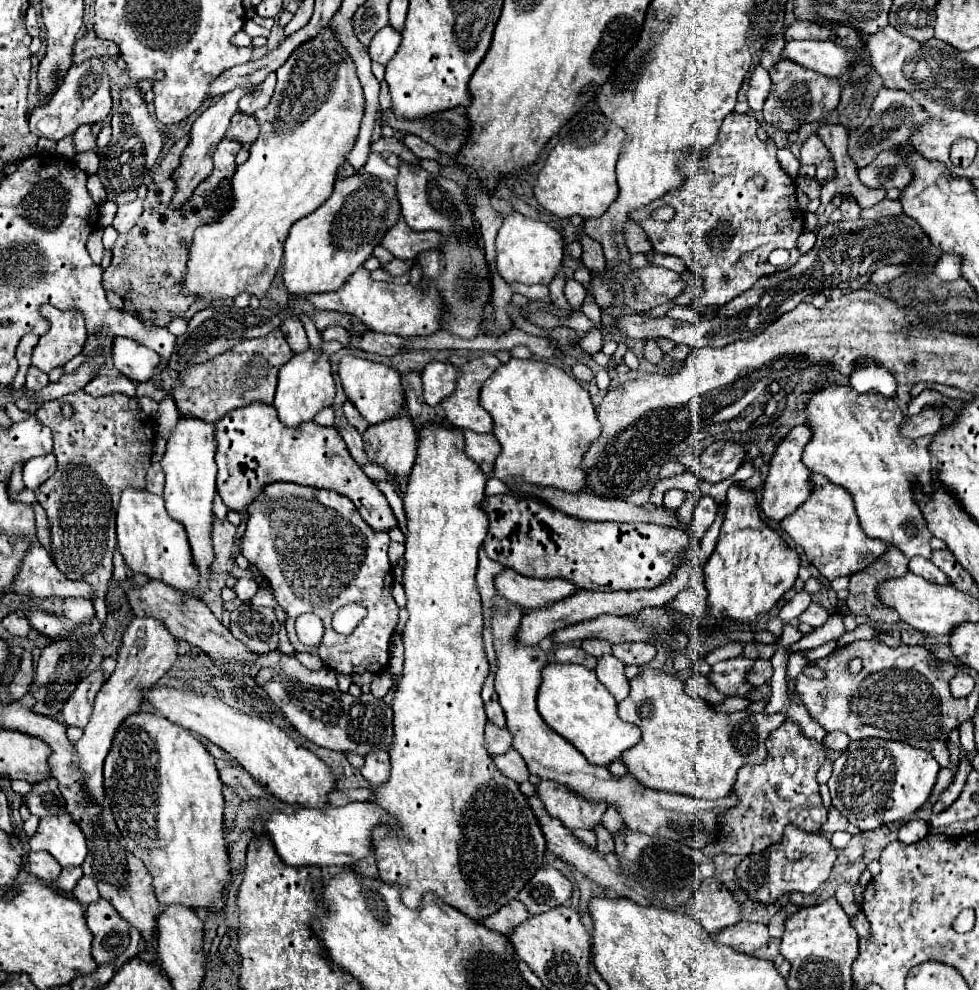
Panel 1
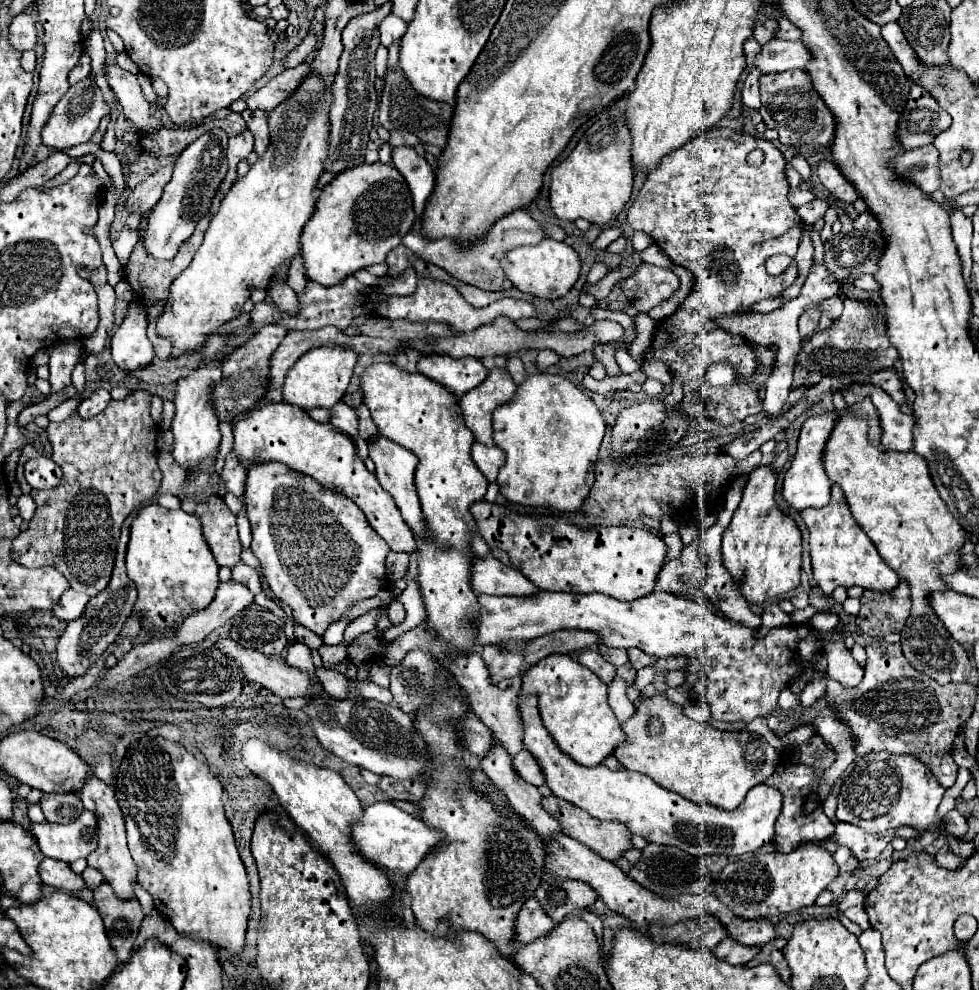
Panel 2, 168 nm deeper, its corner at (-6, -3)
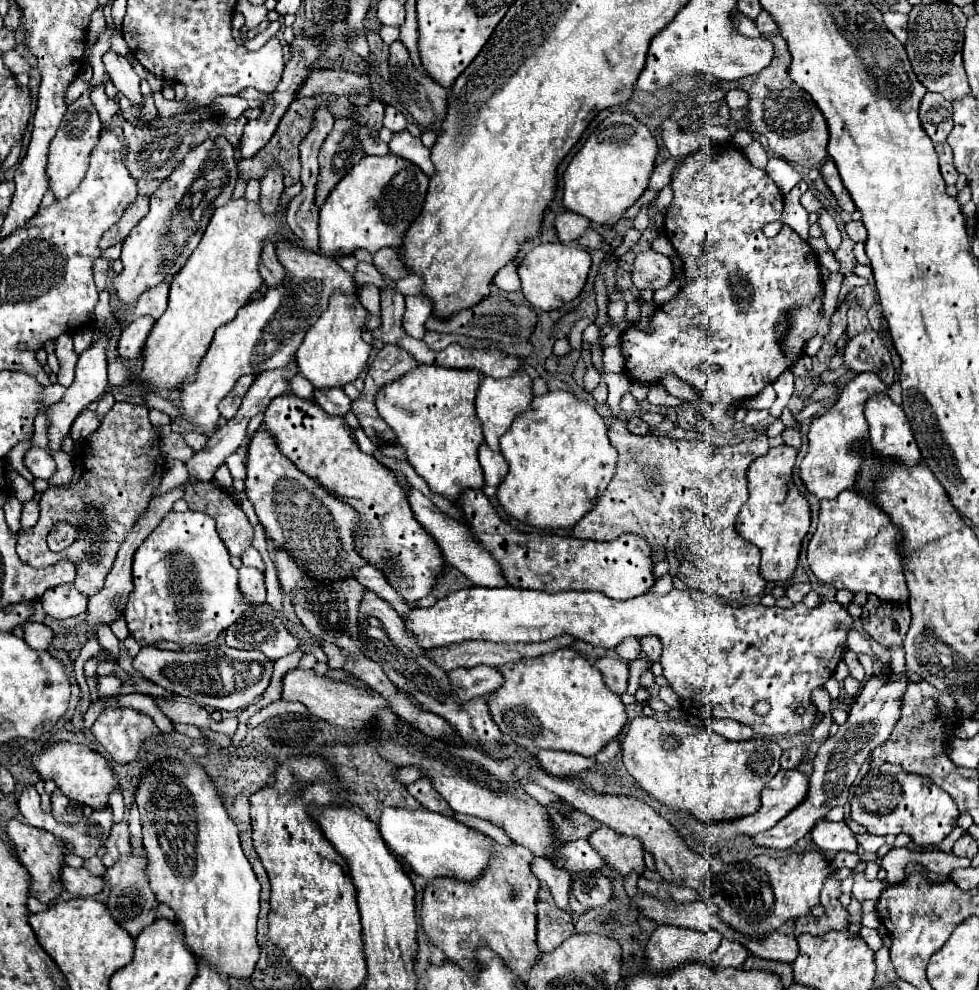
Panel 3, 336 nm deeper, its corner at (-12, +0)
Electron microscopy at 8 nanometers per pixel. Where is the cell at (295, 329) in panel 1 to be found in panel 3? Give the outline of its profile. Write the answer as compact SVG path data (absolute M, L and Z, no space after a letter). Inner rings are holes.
M265 241L263 253L261 253L261 263L259 263L259 271L267 283L267 287L281 287L285 281L285 269L281 267L277 253L275 253L275 245L271 241Z

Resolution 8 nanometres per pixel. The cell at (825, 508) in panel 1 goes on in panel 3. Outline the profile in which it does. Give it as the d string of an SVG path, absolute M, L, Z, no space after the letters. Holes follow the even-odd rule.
M843 491L837 499L833 501L821 501L819 507L819 525L809 541L807 547L807 561L809 569L813 575L823 581L833 585L835 589L849 589L849 591L865 591L877 595L881 601L895 601L895 603L905 603L907 601L907 583L905 575L901 569L901 551L899 551L899 541L901 535L897 533L899 529L891 525L889 517L877 509L869 499L865 499L857 491Z

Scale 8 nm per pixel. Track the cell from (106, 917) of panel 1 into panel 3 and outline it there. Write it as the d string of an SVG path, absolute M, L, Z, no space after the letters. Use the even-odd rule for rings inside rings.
M135 855L123 857L111 869L107 869L105 877L109 883L107 909L109 909L111 917L115 919L115 923L121 925L135 939L147 925L151 925L155 921L155 909L159 905L147 883L147 859L145 857L139 859Z

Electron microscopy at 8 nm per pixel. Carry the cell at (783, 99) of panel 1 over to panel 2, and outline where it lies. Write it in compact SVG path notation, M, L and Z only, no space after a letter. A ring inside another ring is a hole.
M785 70L759 78L761 106L759 114L767 128L779 132L779 142L789 148L799 146L829 146L835 136L835 118L811 88L811 80L803 70Z

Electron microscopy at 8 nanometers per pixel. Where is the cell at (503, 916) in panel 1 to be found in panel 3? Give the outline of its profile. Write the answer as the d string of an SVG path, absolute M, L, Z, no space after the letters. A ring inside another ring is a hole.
M537 903L537 945L541 951L555 951L565 937L573 935L573 921L567 911L557 909L551 903Z

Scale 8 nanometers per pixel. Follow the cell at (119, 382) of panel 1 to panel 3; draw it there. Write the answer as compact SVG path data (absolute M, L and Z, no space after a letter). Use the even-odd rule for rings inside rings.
M83 409L79 415L77 415L77 419L75 419L75 423L73 423L73 427L71 427L71 437L73 437L73 441L83 441L91 431L95 431L99 427L99 417L97 417L97 413L95 411L91 411L91 409Z

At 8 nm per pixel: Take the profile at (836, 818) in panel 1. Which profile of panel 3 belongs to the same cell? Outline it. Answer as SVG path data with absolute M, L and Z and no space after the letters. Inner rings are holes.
M857 833L855 835L859 847L863 847L865 851L879 851L881 845L885 845L885 837L877 837L871 833Z

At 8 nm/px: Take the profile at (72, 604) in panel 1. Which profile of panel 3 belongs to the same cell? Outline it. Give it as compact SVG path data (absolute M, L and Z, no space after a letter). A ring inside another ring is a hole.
M65 583L55 589L49 589L41 597L41 605L47 615L55 619L69 619L85 613L87 597L81 591L77 591L73 583Z

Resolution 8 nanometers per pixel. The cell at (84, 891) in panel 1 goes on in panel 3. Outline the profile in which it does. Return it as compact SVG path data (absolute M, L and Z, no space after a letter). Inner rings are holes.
M91 857L91 859L85 859L83 867L85 867L89 873L93 873L93 875L99 875L99 877L103 877L103 875L105 875L105 871L107 871L107 867L103 865L103 861L101 861L99 857Z

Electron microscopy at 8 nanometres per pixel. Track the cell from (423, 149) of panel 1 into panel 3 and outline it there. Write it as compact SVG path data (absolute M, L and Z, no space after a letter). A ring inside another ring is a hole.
M391 105L385 107L385 119L383 119L383 125L385 125L387 129L391 129L393 133L401 133L401 131L407 129L405 117L403 117L397 109L393 109Z

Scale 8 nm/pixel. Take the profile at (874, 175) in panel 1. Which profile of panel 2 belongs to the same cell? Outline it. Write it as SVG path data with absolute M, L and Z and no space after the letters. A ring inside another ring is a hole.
M933 144L909 150L893 160L893 166L897 172L915 182L923 192L931 194L939 190L941 178L939 178L939 152Z

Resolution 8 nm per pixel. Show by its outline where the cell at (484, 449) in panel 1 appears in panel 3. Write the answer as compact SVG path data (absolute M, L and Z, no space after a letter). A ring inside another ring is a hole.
M485 443L479 447L479 463L483 467L487 485L499 485L503 481L503 477L507 475L507 469L509 469L505 457L501 453L491 451Z

